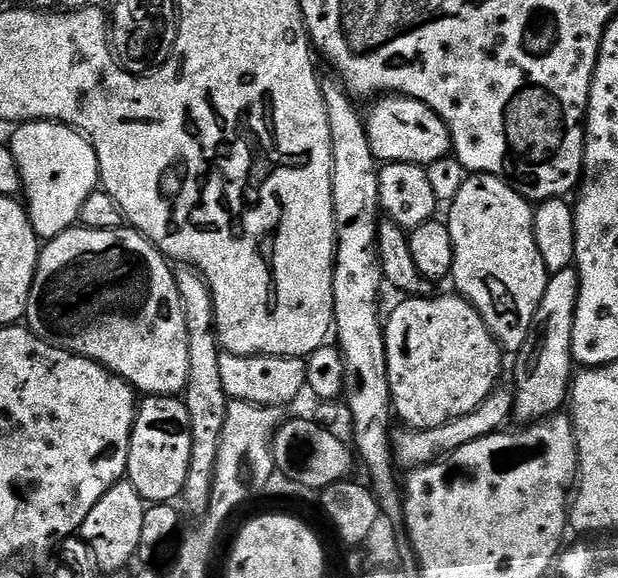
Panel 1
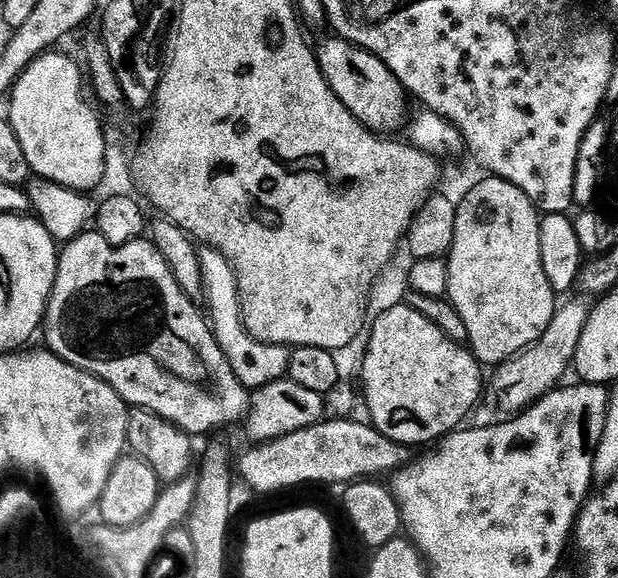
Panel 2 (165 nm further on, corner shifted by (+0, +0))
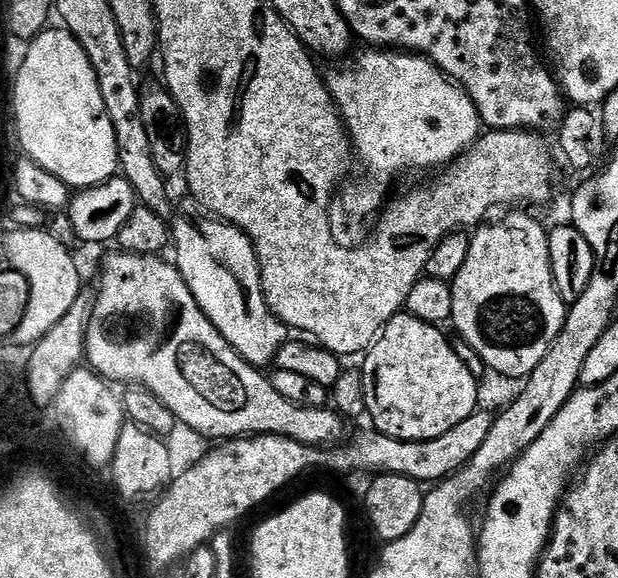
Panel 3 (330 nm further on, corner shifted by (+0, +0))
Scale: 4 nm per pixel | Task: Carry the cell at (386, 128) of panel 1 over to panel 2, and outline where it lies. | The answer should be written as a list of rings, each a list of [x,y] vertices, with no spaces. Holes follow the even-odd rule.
[[[331,39],[315,49],[316,60],[342,106],[346,106],[346,110],[350,110],[350,114],[354,114],[354,118],[372,132],[396,134],[408,116],[409,97],[403,84],[374,54],[349,40]]]

